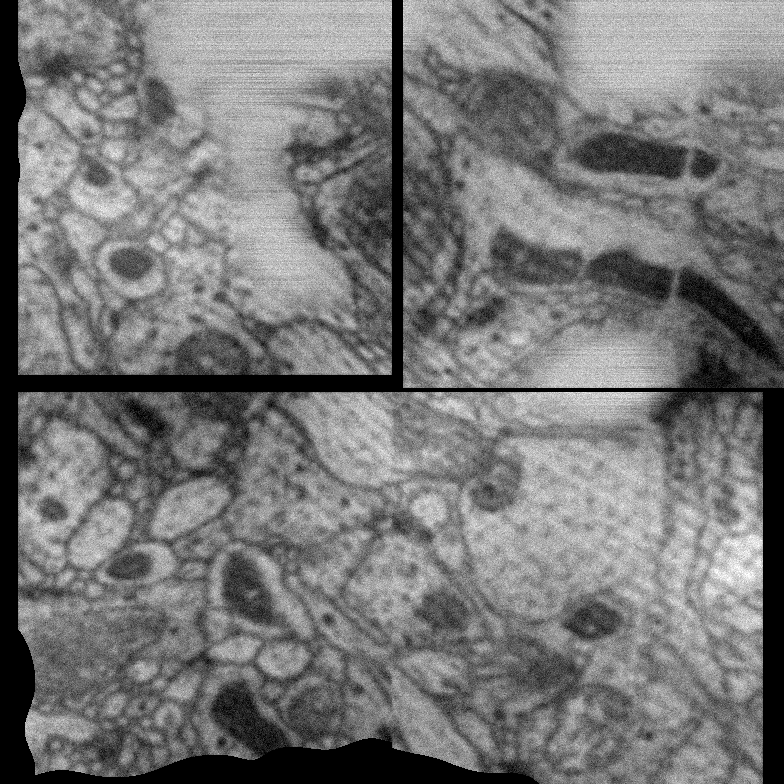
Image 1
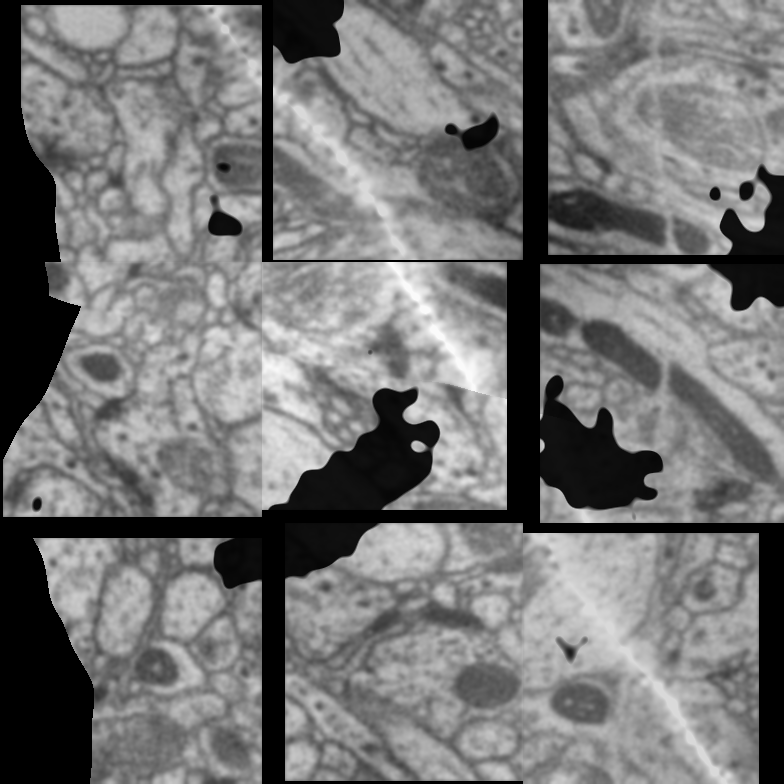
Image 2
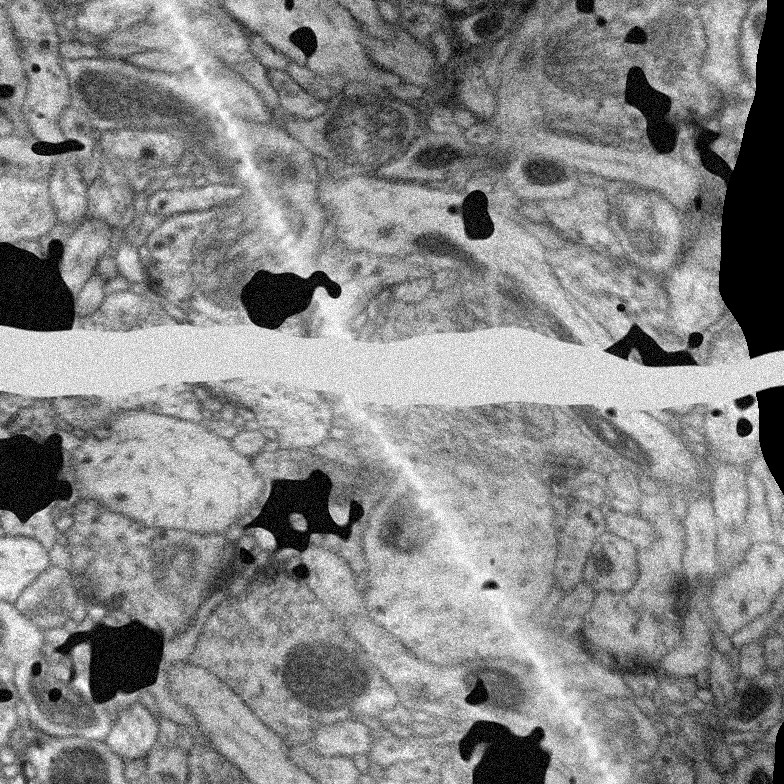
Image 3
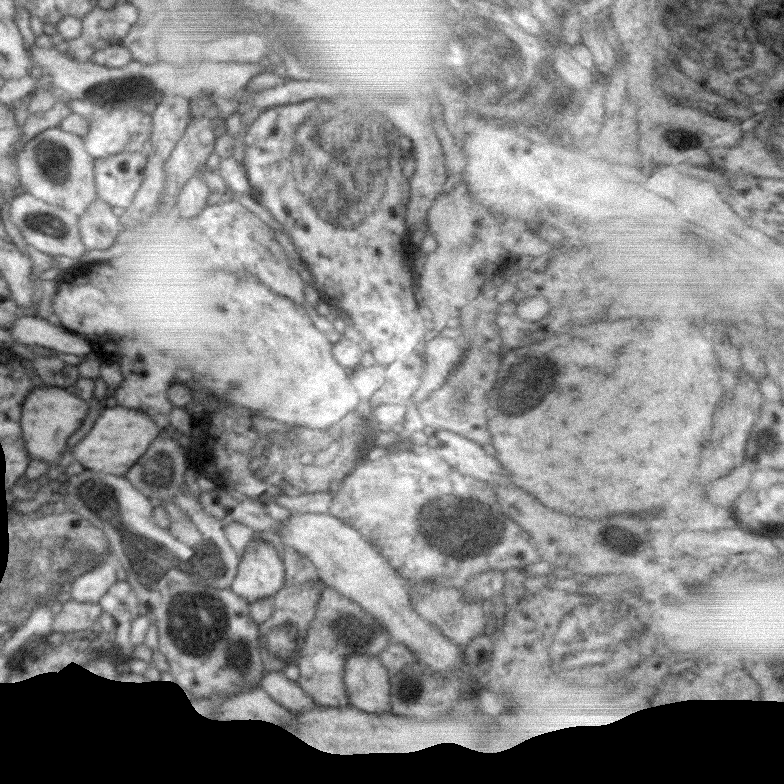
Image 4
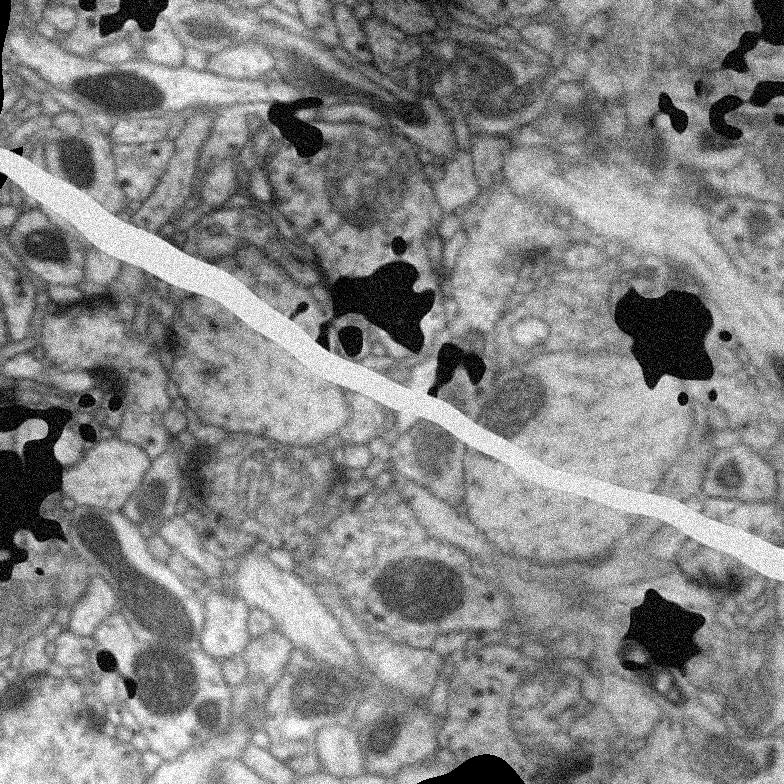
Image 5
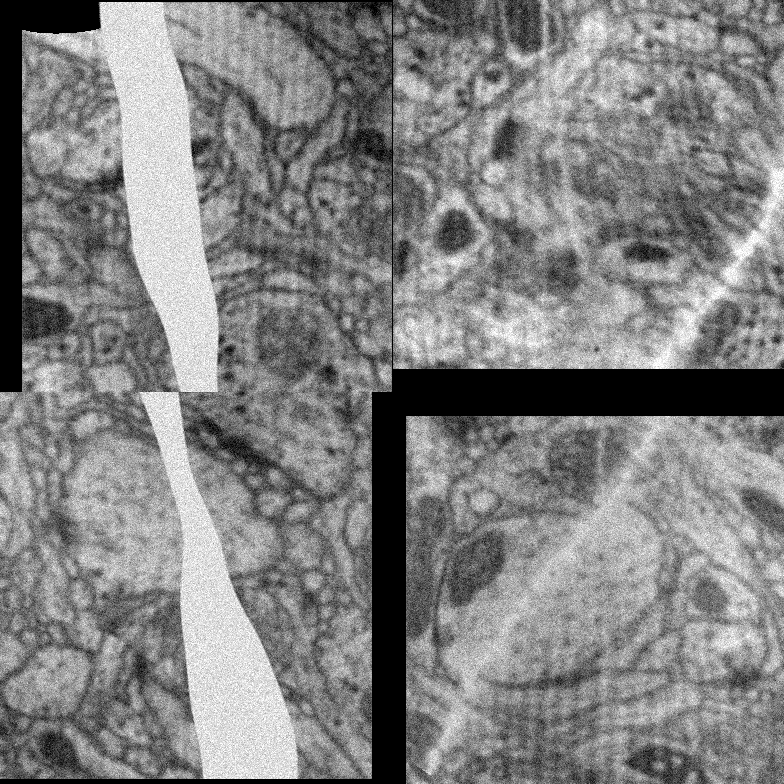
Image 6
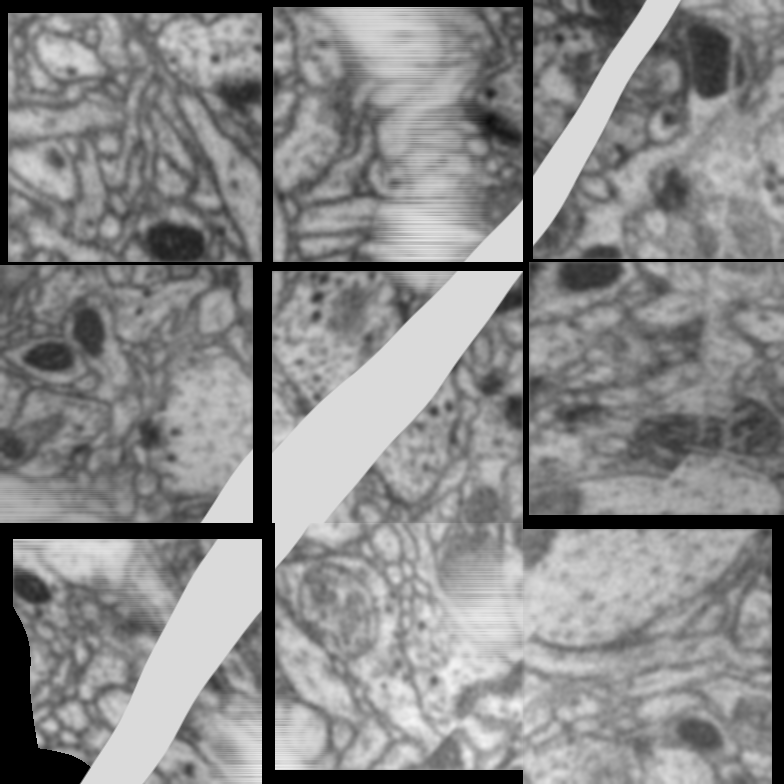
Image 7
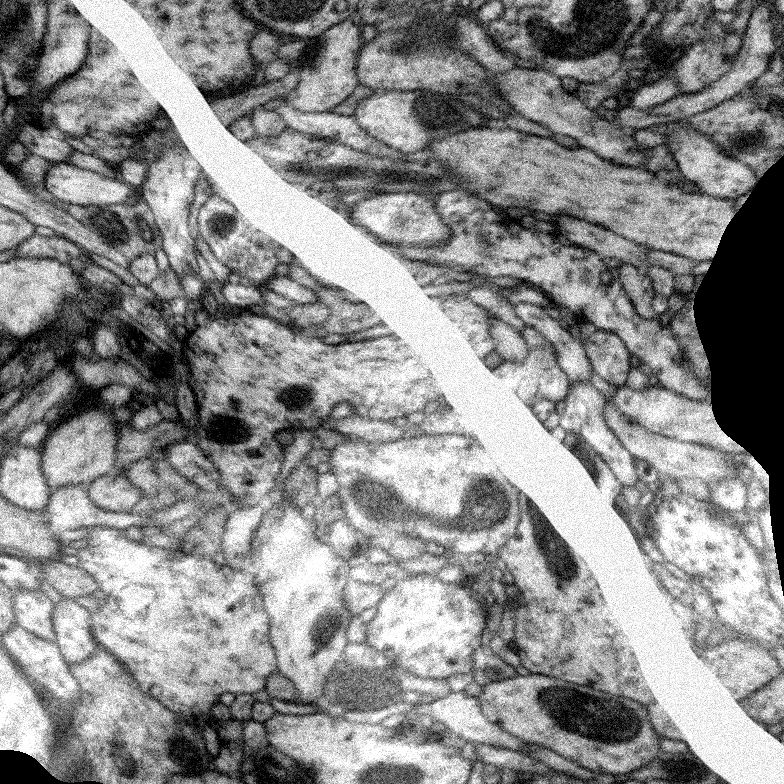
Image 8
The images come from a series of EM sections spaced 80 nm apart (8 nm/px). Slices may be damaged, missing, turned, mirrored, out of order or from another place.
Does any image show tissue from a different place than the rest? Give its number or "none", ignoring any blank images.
8

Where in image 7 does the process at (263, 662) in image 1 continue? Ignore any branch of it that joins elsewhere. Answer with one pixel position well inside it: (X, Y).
(307, 729)

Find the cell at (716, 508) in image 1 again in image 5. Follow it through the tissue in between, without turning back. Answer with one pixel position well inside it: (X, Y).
(741, 474)

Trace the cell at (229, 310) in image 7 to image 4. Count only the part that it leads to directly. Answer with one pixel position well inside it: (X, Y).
(192, 200)

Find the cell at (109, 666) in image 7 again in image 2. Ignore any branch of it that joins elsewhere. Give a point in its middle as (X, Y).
(170, 783)

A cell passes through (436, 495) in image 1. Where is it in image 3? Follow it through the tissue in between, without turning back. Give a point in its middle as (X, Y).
(331, 581)

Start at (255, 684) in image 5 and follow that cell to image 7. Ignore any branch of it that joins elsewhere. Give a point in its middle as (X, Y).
(369, 744)

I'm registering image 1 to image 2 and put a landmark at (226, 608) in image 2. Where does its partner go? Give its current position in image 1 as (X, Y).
(224, 502)

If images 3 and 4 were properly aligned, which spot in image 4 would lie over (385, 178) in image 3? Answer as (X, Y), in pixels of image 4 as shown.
(505, 119)

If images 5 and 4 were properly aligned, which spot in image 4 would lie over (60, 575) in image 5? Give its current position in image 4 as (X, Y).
(67, 542)

